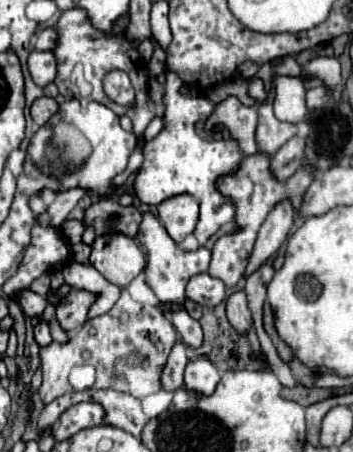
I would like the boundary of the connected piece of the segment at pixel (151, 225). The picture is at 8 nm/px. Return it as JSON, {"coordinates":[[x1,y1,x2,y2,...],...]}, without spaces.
{"coordinates":[[146,213,144,215,136,239,148,251,146,281,152,287,152,291,156,293,158,301,176,301,176,303,182,303,186,299,184,287,186,287,188,279,194,277,194,275,198,275,198,273,202,273,202,271,208,271,212,251,208,247,198,247,196,251,182,251,182,249,178,249,178,245,166,233,164,225,152,213]]}

